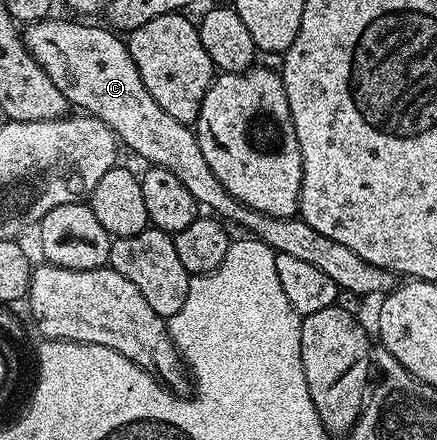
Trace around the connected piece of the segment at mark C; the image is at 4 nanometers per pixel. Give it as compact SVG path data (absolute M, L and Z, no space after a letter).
M81 19L53 20L34 21L24 26L23 40L29 53L35 59L35 63L39 63L39 67L43 67L43 71L47 71L47 77L51 79L51 83L55 83L55 87L59 87L59 91L63 91L63 95L69 100L69 104L74 110L107 123L107 127L111 127L118 142L124 148L126 145L135 156L142 157L146 161L144 163L146 166L171 171L171 175L175 175L175 179L179 179L179 183L183 183L183 187L187 187L187 191L191 191L191 195L197 200L197 204L202 210L216 215L222 222L228 223L230 226L238 225L241 231L248 236L267 243L267 247L271 247L276 254L291 255L295 259L304 259L314 267L319 267L319 271L323 271L323 275L335 279L338 290L355 291L356 295L370 299L370 297L377 296L380 298L397 288L398 274L387 271L383 267L375 267L371 263L367 263L367 259L359 259L359 255L355 255L355 251L343 247L343 243L335 243L335 239L327 239L327 235L315 231L315 227L311 227L311 223L302 221L300 216L272 217L269 213L255 211L239 199L235 199L235 195L231 195L227 191L227 187L223 187L223 183L219 183L219 179L215 179L211 167L207 167L207 159L203 159L203 151L199 151L196 132L190 126L179 123L179 119L167 115L167 111L163 111L163 107L159 107L159 103L155 103L155 99L151 99L151 91L147 91L147 87L143 87L143 79L135 67L135 59L131 59L128 44L122 38L120 41L117 38L120 36L112 28L106 27L104 24L102 24L103 26L84 25L81 22L84 20Z

